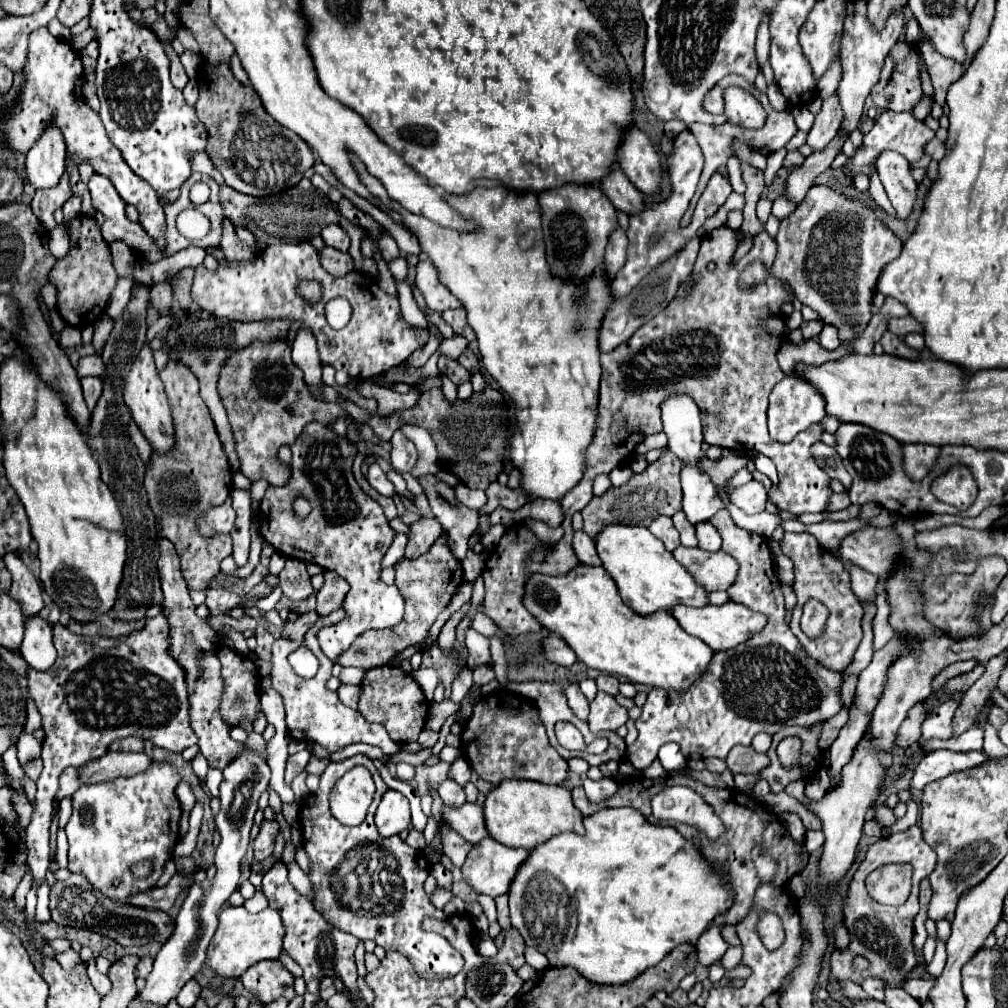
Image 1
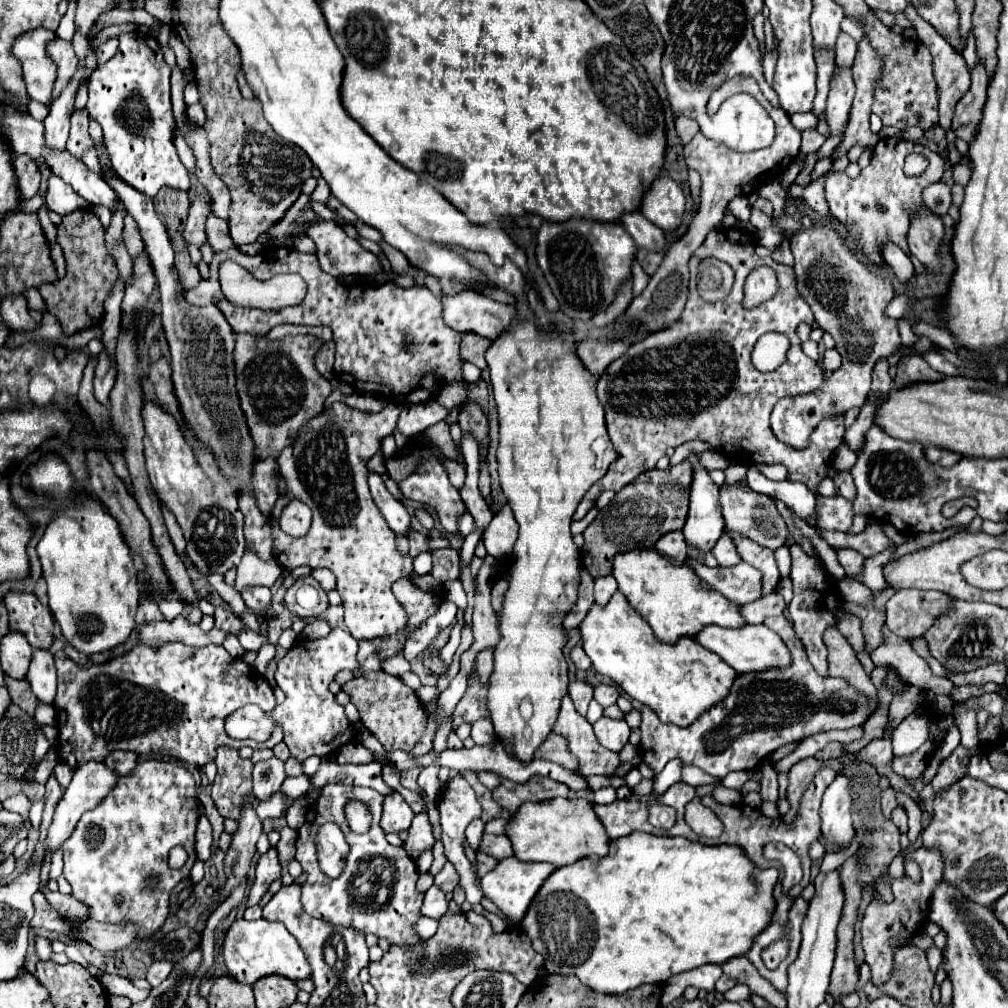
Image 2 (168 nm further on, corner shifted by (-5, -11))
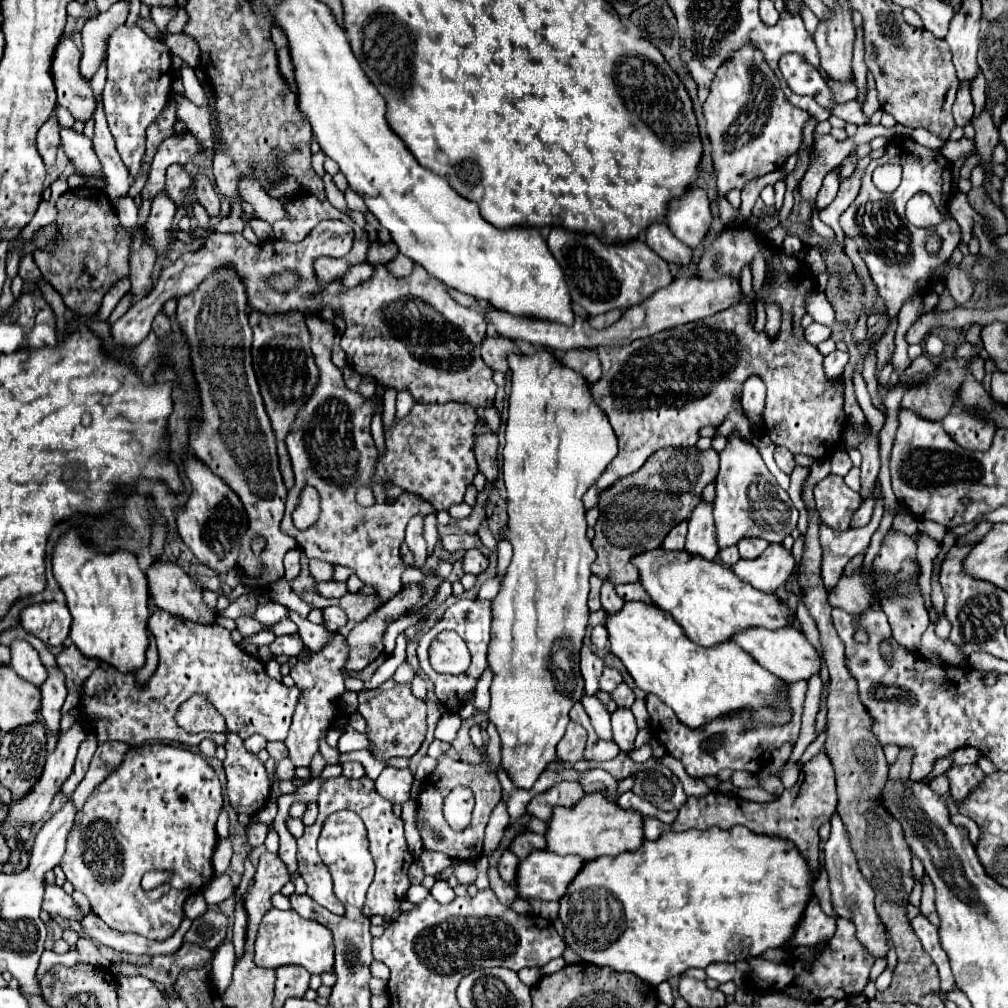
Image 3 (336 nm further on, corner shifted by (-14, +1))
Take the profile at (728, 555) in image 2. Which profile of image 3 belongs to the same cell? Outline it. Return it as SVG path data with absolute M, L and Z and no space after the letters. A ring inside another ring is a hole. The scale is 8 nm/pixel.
M742 538L742 542L738 542L738 550L742 558L758 558L758 554L762 554L766 550L768 542L762 538Z

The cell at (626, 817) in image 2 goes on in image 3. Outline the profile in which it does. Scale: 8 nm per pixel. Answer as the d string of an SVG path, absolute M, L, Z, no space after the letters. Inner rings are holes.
M822 750L810 762L806 762L802 766L800 780L790 790L784 790L776 802L758 804L758 802L744 800L736 794L722 794L722 792L714 790L706 796L688 796L686 806L680 808L678 818L672 824L664 824L658 818L644 816L642 828L644 828L644 836L648 840L656 840L658 834L662 834L662 830L682 832L688 828L708 830L714 826L732 828L734 824L742 824L748 830L752 830L754 834L766 834L772 838L782 838L782 840L794 842L796 848L800 850L800 854L804 856L804 860L810 868L810 874L814 876L814 872L820 870L818 828L830 820L834 810L836 810L836 774L834 774L834 766L832 766L828 754Z

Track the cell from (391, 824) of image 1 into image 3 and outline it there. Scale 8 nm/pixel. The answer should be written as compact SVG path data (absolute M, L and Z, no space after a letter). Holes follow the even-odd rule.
M386 766L382 774L376 780L376 790L382 798L390 800L392 804L404 804L410 800L410 788L412 788L412 772Z

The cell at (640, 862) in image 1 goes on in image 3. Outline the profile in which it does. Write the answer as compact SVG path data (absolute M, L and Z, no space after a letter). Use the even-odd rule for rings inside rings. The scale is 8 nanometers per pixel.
M734 826L730 830L722 828L710 828L710 830L684 830L682 834L674 832L662 832L658 840L644 840L642 848L634 852L622 852L616 858L600 856L596 860L586 862L582 866L582 872L574 876L574 882L566 888L566 894L560 898L560 910L558 920L564 924L564 942L568 948L572 948L582 962L610 968L616 972L632 972L638 978L642 978L648 984L660 984L672 976L680 976L688 968L704 968L712 962L736 962L738 960L738 946L740 946L740 960L750 960L760 956L768 948L784 948L790 940L790 934L794 932L794 926L798 924L798 918L802 916L808 898L812 896L812 886L806 882L810 880L810 874L806 872L806 860L800 856L798 848L792 842L784 842L780 838L770 838L762 834L754 834L746 830L746 826Z

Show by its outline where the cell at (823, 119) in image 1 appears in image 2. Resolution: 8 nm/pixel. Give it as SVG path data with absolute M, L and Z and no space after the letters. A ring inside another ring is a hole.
M837 68L831 76L831 90L827 98L827 124L831 128L831 136L835 136L847 122L851 102L855 96L855 82L851 76L851 68Z

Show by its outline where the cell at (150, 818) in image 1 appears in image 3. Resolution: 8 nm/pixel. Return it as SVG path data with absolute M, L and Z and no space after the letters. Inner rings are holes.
M150 744L150 746L140 746L140 748L130 748L124 762L102 782L96 786L96 790L90 794L90 798L86 800L84 808L76 814L76 822L74 822L74 830L70 832L68 836L68 846L66 846L66 852L62 856L62 870L66 874L66 878L74 884L76 890L82 890L88 900L90 900L90 906L92 910L114 930L120 930L120 932L134 932L134 934L140 934L144 938L150 938L150 940L164 940L168 938L170 934L174 934L174 930L180 926L182 922L182 916L184 916L184 900L190 896L190 894L196 894L200 892L202 886L206 886L212 878L212 854L214 854L214 846L216 846L216 818L222 810L222 790L220 790L220 780L214 772L214 768L196 752L192 750L186 750L186 748L178 748L178 746L170 746L170 744ZM148 870L174 870L174 876L164 884L164 886L158 886L154 890L144 890L140 886L140 880L142 876L148 872Z

